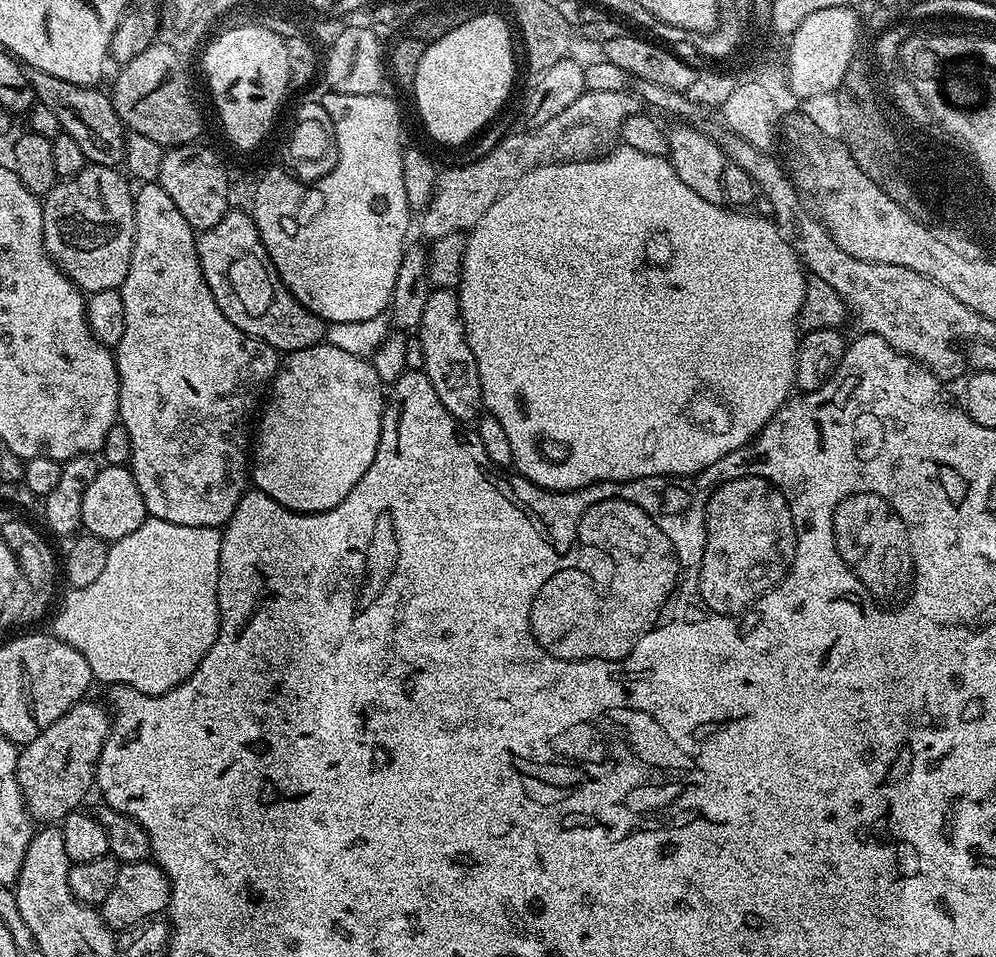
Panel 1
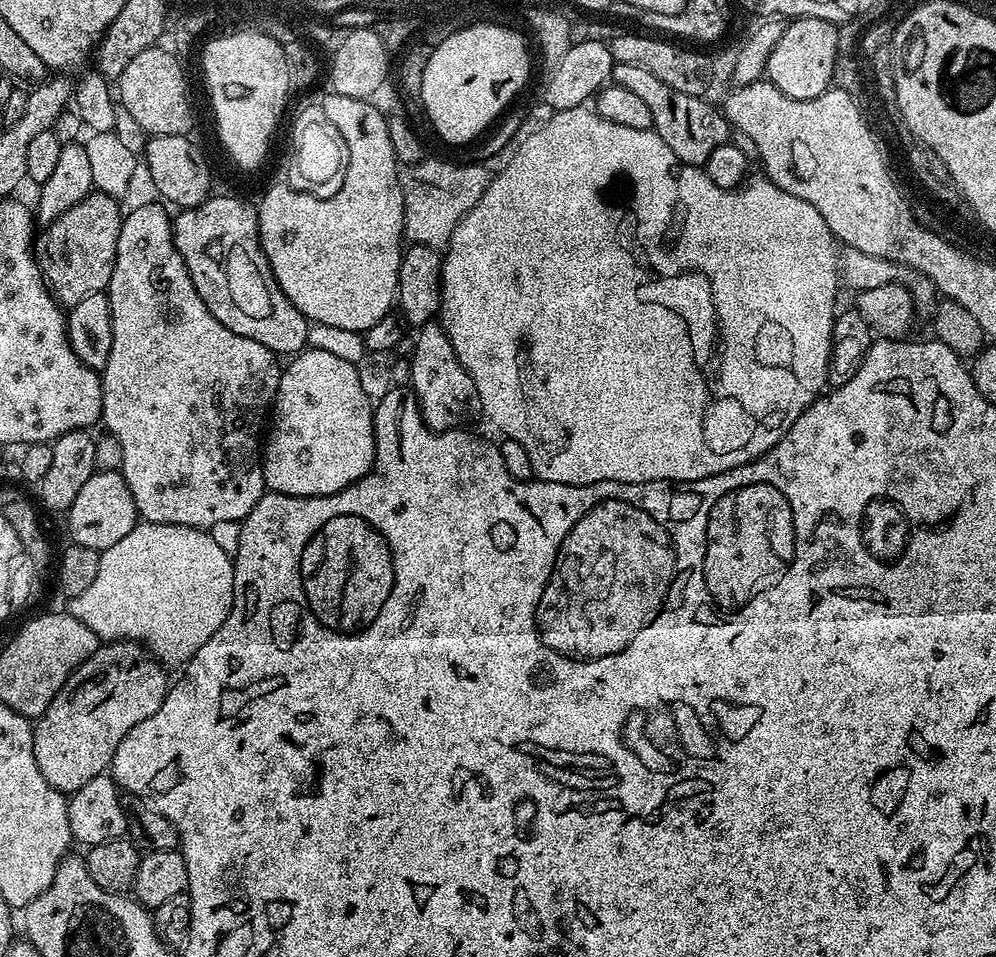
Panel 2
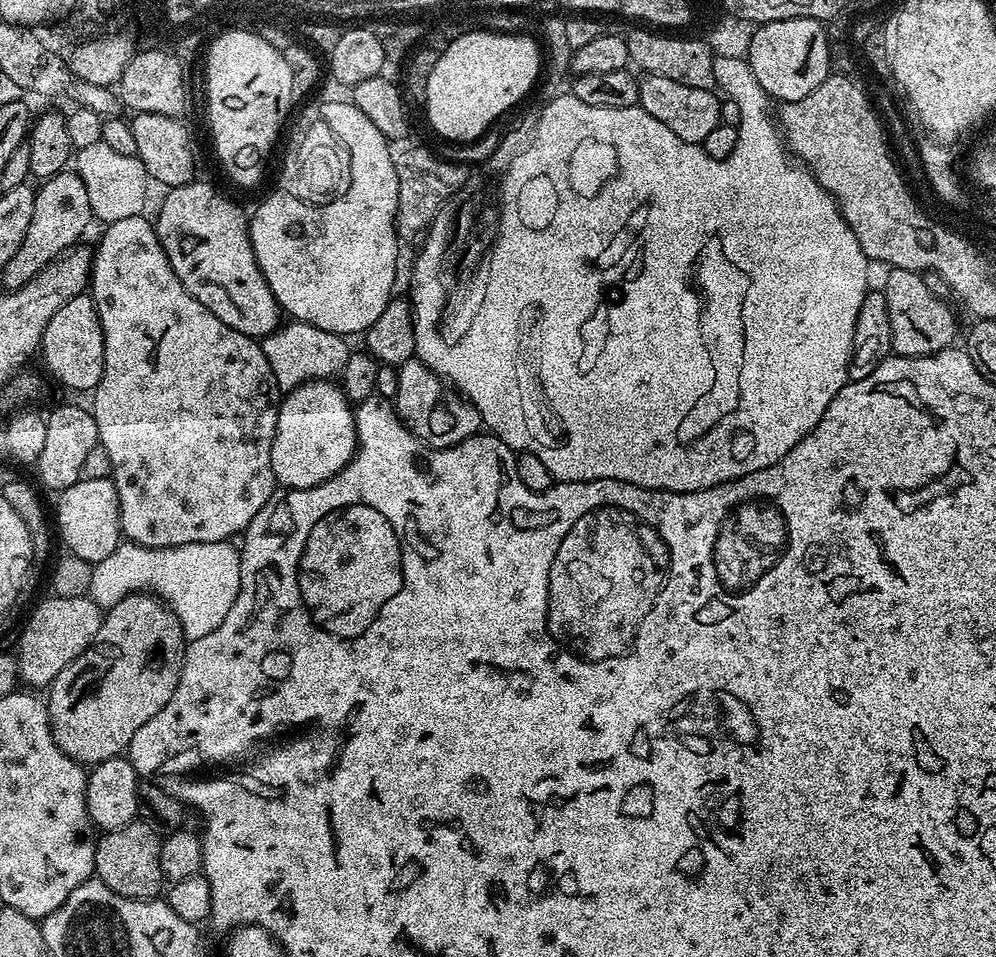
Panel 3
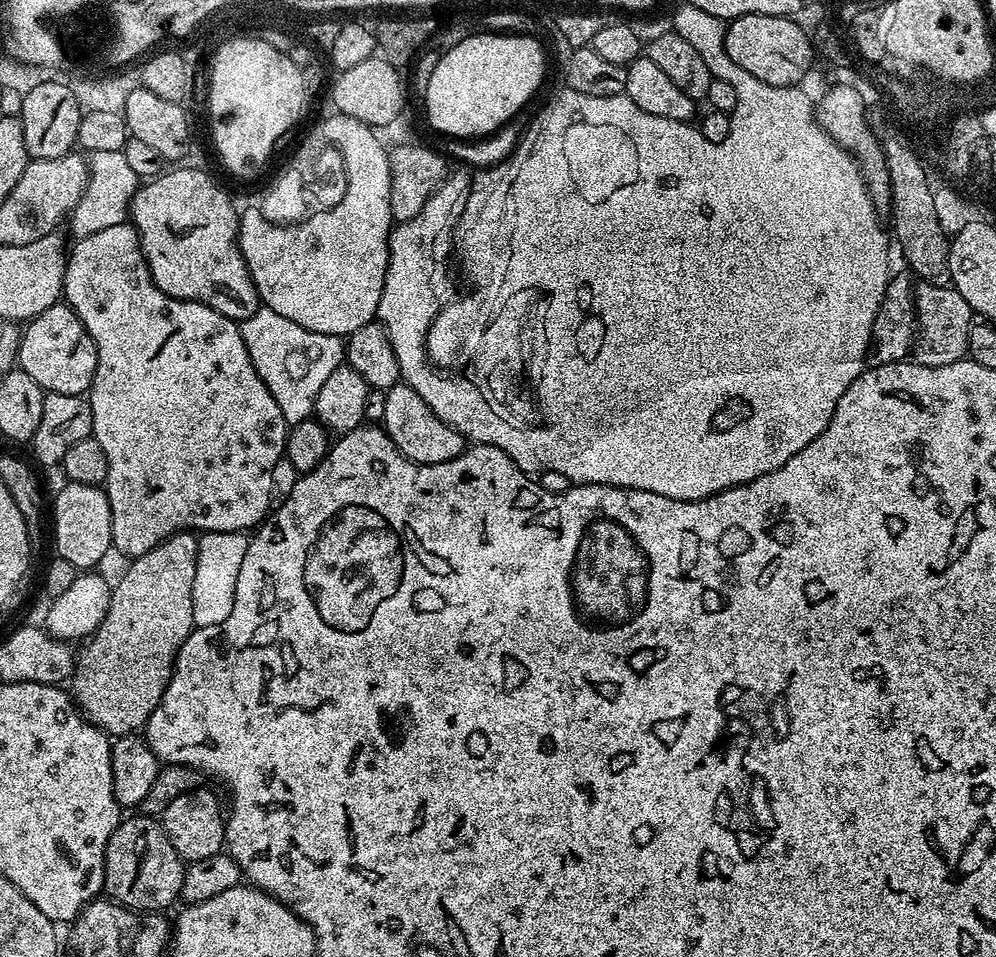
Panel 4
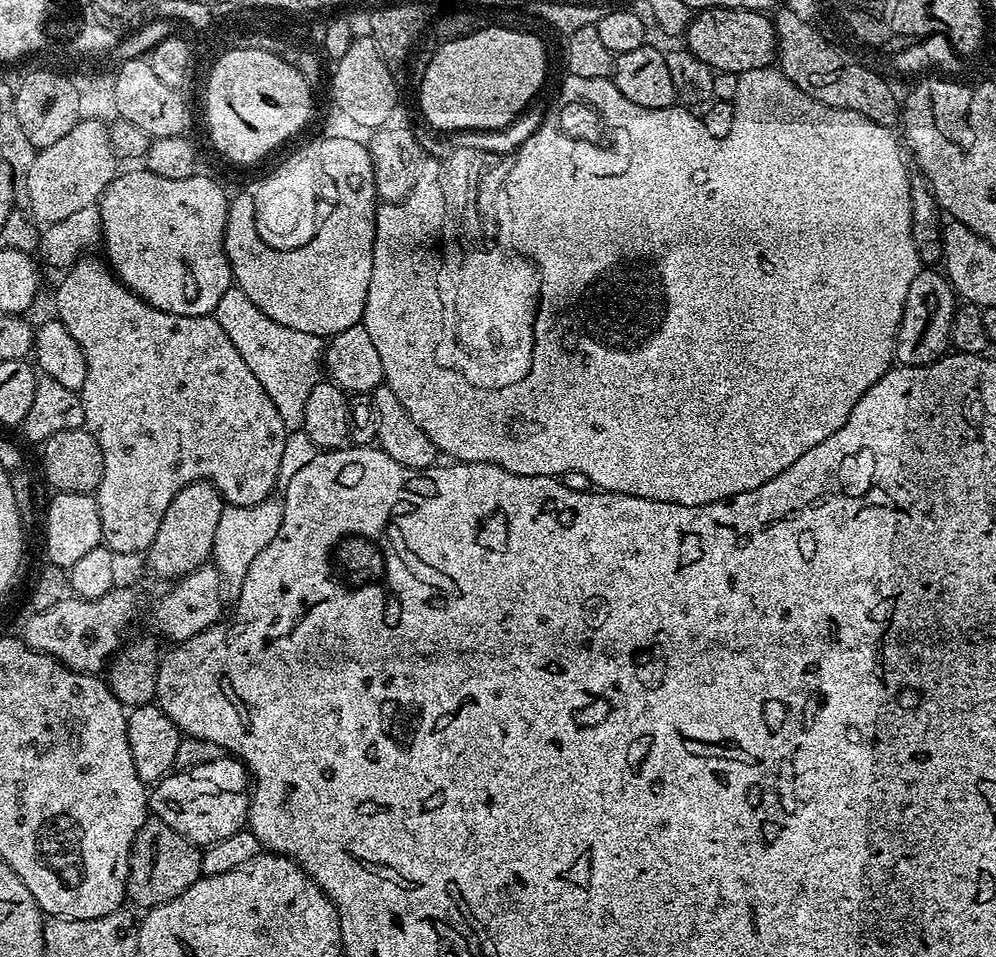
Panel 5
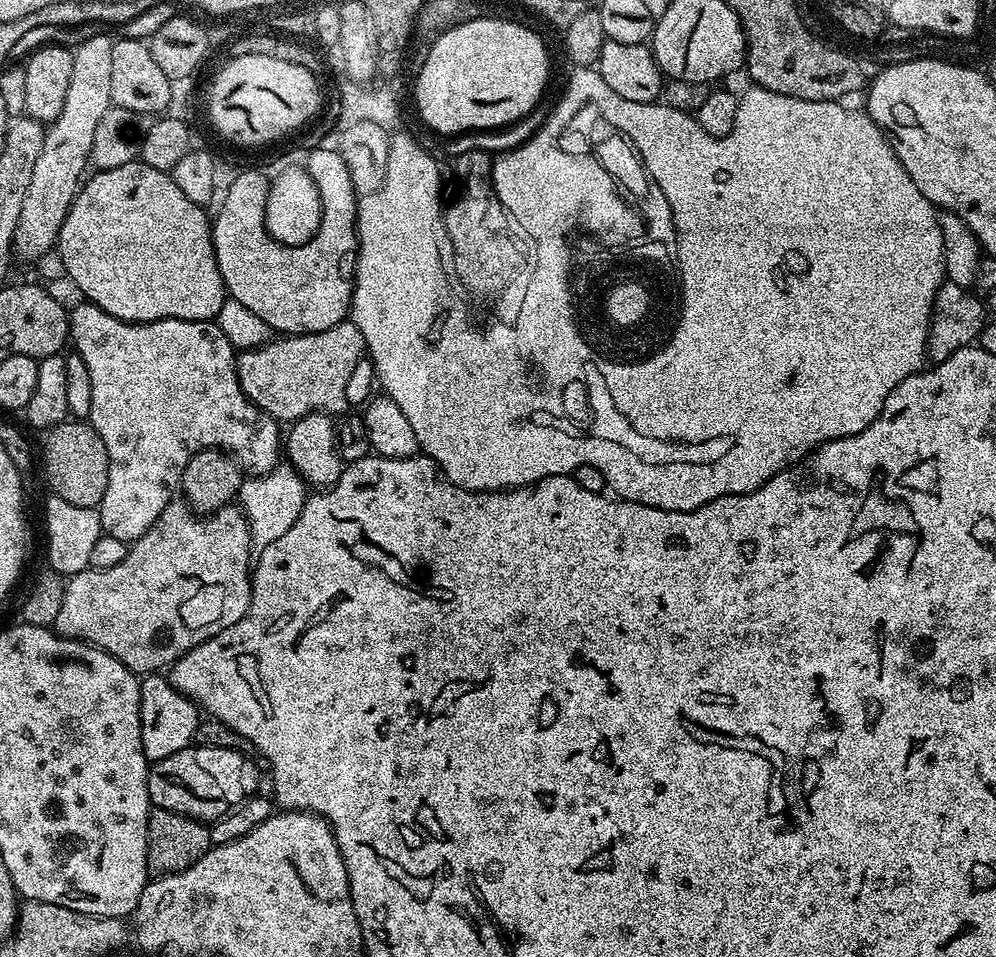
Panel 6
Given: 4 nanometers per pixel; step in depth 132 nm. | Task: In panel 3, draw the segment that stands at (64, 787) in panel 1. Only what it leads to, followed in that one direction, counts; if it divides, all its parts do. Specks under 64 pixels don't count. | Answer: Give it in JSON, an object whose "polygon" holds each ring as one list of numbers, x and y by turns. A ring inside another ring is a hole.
{"polygon":[[155,594,127,596,107,609,94,642,52,680,46,692,54,742,62,754,85,766,125,755,134,734,174,695,185,647,178,618]]}

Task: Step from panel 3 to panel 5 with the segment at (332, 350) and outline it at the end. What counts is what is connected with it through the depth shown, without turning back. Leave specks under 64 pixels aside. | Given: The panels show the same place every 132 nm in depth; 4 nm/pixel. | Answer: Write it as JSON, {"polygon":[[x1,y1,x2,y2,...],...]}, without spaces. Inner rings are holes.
{"polygon":[[235,286,222,294,214,318,218,326,226,330,226,338,234,342,234,350,242,354,242,362,250,366,262,390,270,394,270,402,274,402,274,410,278,410,285,429,303,429,306,397,322,378,325,341,314,334,302,334,302,330,290,330,290,326,274,322,274,318,262,314,242,289]]}

